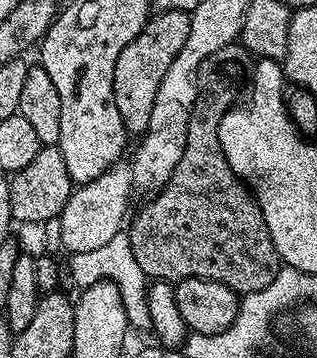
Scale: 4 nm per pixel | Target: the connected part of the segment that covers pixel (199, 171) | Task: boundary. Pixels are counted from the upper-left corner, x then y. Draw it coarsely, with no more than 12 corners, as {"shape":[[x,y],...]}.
{"shape":[[199,67],[187,147],[127,225],[146,278],[211,279],[244,295],[283,262],[219,147],[235,104]]}

